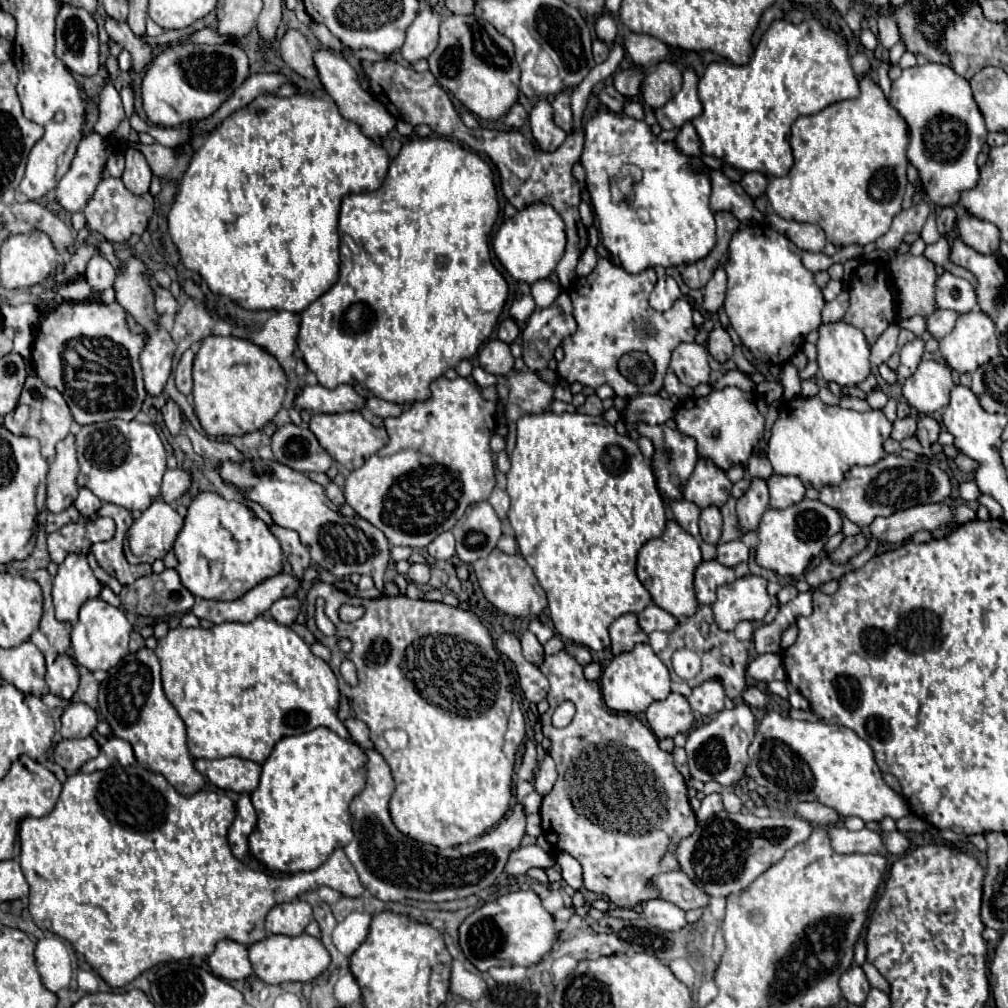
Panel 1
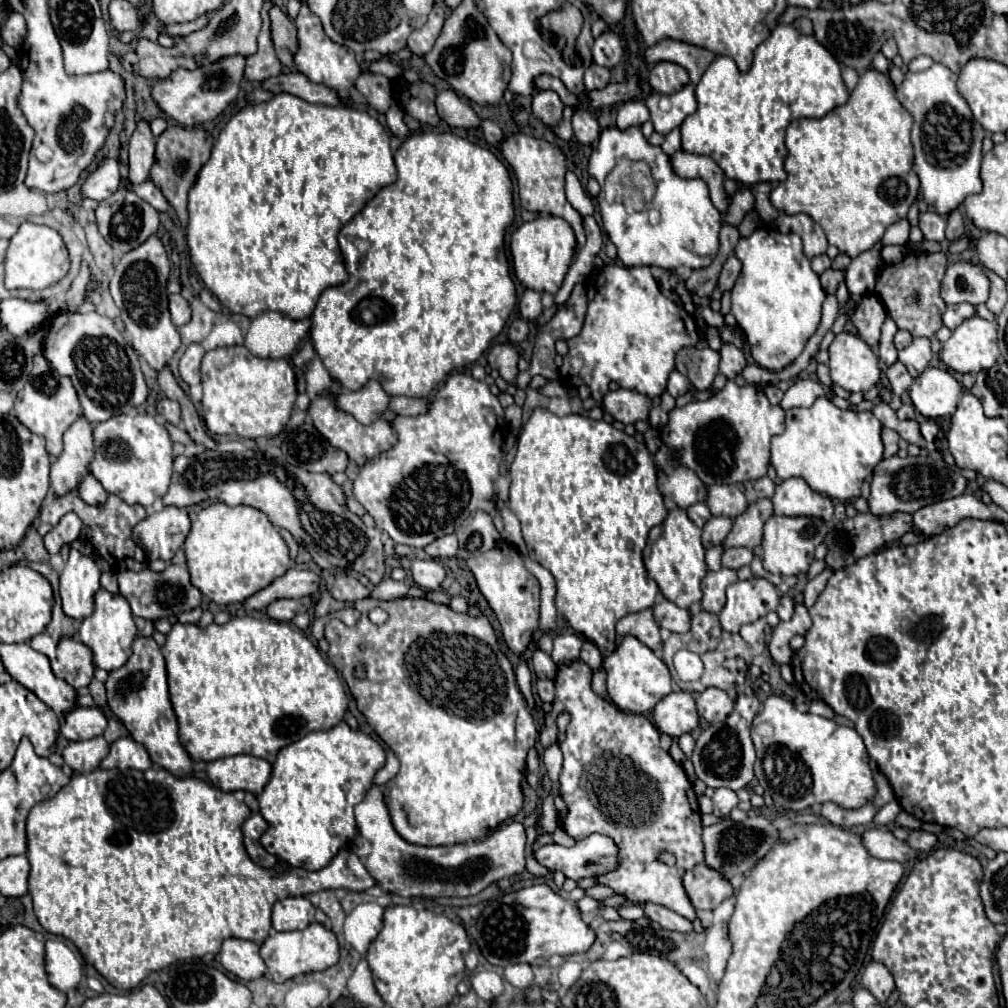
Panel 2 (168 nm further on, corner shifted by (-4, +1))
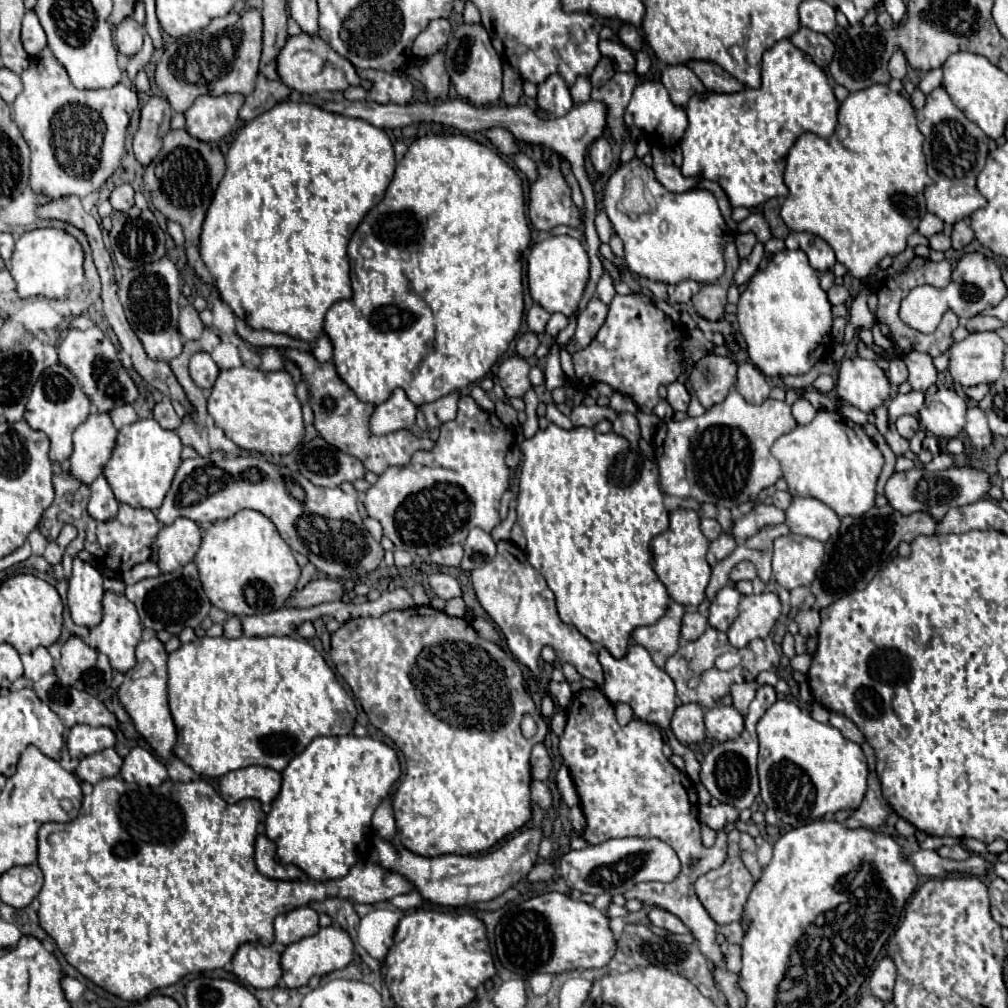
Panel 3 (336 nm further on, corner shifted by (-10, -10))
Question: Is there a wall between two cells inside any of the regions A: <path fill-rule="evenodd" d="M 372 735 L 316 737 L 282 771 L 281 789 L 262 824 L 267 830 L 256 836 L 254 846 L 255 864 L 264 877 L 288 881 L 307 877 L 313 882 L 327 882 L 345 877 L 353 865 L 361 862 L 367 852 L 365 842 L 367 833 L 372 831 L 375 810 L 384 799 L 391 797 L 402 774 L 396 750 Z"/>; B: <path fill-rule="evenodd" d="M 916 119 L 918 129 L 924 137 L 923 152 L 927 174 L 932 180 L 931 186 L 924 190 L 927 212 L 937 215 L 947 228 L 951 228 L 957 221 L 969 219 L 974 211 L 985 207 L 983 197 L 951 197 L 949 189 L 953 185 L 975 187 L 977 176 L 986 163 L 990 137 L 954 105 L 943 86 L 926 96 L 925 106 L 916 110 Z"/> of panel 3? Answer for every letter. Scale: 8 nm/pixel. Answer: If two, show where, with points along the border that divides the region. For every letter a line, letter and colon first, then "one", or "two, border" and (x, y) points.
A: two, border (264, 832), (275, 846), (275, 857), (285, 865), (288, 863), (294, 864), (305, 876)
B: one

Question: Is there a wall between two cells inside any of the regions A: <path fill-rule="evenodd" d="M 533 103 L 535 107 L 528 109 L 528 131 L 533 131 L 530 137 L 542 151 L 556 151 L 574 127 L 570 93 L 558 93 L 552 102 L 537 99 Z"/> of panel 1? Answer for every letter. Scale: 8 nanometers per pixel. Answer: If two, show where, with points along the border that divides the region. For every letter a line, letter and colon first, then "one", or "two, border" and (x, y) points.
A: two, border (552, 102), (554, 122), (568, 133)

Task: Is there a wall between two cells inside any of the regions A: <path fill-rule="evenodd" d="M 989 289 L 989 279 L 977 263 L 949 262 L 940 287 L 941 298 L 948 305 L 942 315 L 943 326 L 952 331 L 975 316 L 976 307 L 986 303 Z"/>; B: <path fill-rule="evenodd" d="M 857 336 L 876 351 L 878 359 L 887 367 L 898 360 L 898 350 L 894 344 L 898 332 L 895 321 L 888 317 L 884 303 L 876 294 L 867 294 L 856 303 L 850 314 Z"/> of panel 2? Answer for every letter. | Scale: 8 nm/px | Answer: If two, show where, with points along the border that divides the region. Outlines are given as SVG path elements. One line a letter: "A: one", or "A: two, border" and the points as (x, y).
A: two, border (948, 306), (965, 301), (975, 307)
B: two, border (888, 317), (880, 328), (879, 340), (875, 349)

